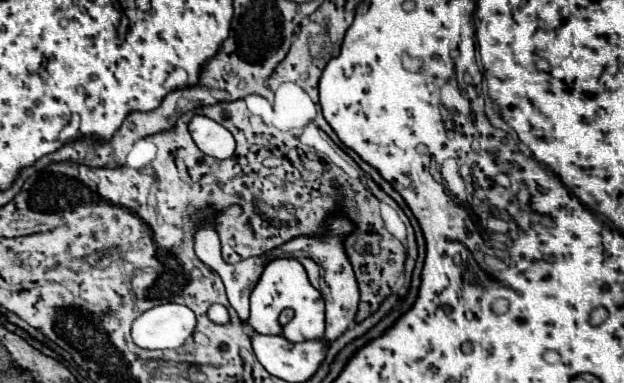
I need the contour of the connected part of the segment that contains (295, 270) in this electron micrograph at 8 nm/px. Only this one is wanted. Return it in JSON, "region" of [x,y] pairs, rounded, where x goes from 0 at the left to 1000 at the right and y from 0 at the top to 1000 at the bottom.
{"region":[[[449,674],[449,679],[436,679],[410,752],[404,757],[404,773],[401,773],[401,830],[397,830],[397,851],[413,867],[413,872],[436,872],[436,877],[446,877],[452,872],[452,846],[442,841],[442,830],[449,825],[452,809],[458,804],[471,804],[478,794],[484,794],[484,815],[494,815],[497,804],[497,789],[506,778],[506,883],[516,883],[519,872],[519,783],[513,773],[513,762],[497,742],[494,721],[490,721],[490,705],[487,695],[478,684],[478,679],[468,679],[468,674]]]}

